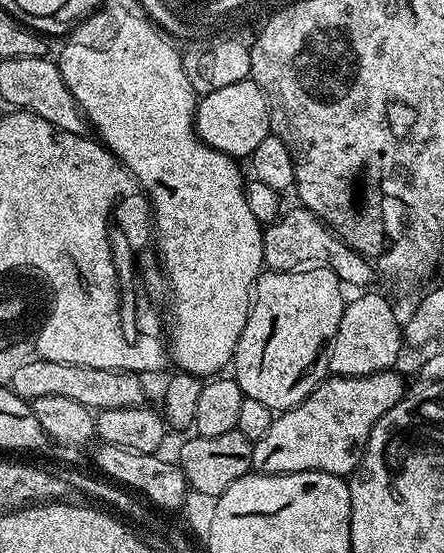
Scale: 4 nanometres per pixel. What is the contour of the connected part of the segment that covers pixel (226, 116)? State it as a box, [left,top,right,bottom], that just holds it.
[196,79,272,159]

